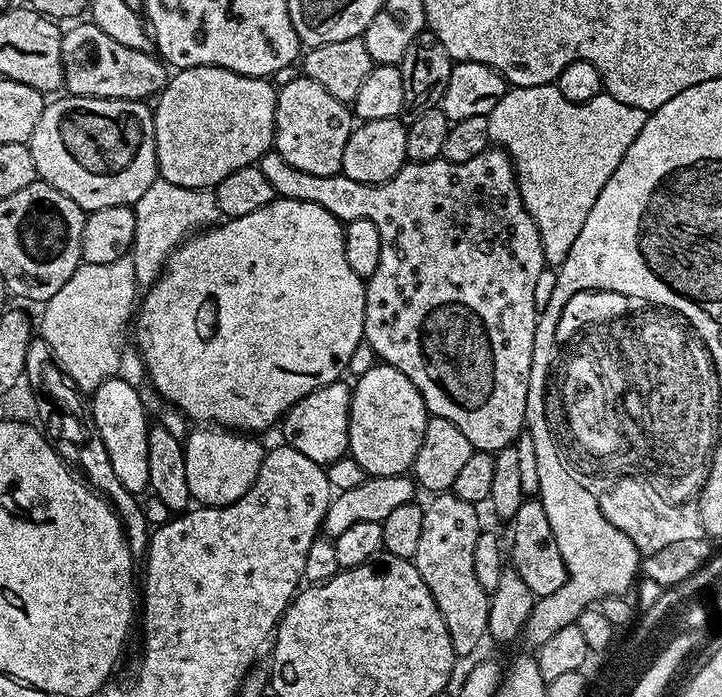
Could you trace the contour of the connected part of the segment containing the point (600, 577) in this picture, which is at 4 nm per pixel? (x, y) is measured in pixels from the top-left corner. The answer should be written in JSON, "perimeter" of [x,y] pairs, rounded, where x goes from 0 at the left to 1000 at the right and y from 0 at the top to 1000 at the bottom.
{"perimeter":[[[745,631],[740,634],[741,656],[745,660],[745,686],[748,702],[745,714],[756,732],[756,743],[762,743],[762,760],[767,760],[767,772],[773,778],[773,789],[778,789],[778,806],[787,813],[787,834],[773,846],[760,855],[751,855],[744,859],[737,879],[731,888],[729,914],[738,927],[747,927],[762,915],[778,898],[789,898],[806,881],[806,875],[821,871],[827,864],[838,861],[841,855],[863,855],[871,846],[870,842],[880,835],[881,826],[888,819],[889,792],[871,780],[861,760],[856,760],[835,740],[834,732],[827,723],[817,717],[817,709],[805,709],[803,700],[796,700],[792,689],[785,689],[780,669],[770,661],[767,633]]]}

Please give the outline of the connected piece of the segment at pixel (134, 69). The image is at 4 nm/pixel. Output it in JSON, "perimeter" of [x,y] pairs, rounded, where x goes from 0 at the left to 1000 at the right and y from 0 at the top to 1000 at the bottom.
{"perimeter":[[[130,33],[104,34],[98,36],[101,40],[96,46],[93,42],[87,47],[86,60],[89,126],[98,136],[143,143],[204,145],[231,123],[235,98],[220,79],[209,73],[198,75],[180,66],[169,66],[169,60],[158,60],[152,49],[136,43],[136,37]]]}

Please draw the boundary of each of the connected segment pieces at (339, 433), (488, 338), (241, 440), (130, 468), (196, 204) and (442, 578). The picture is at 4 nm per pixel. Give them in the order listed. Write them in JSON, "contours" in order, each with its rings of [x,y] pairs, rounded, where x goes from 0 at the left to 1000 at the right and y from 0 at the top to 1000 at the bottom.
{"contours":[[[[476,548],[453,551],[414,574],[391,598],[393,608],[392,636],[429,657],[429,663],[453,669],[468,657],[482,653],[482,607],[485,605],[485,577],[488,558]]],[[[691,209],[677,211],[675,218],[662,221],[662,227],[651,227],[651,232],[640,232],[630,235],[614,227],[605,227],[596,231],[579,231],[576,234],[561,234],[557,244],[551,244],[551,250],[546,250],[546,255],[540,255],[533,264],[497,264],[490,261],[490,255],[479,255],[475,250],[463,253],[447,253],[446,250],[424,250],[424,244],[413,244],[413,238],[402,238],[402,232],[396,232],[396,227],[391,227],[391,221],[381,215],[370,218],[357,232],[357,240],[363,244],[363,250],[368,250],[368,255],[374,260],[374,267],[380,267],[384,283],[393,290],[414,290],[417,293],[439,293],[446,296],[446,301],[452,301],[457,307],[463,307],[465,314],[472,319],[485,316],[511,316],[518,319],[518,324],[524,324],[524,336],[529,341],[529,364],[524,369],[524,387],[518,387],[515,396],[508,397],[507,412],[504,416],[504,488],[517,502],[521,504],[522,512],[530,521],[546,525],[551,531],[557,531],[557,537],[562,537],[562,542],[568,542],[568,548],[573,548],[573,554],[584,565],[587,580],[591,582],[598,597],[611,597],[623,605],[629,605],[629,611],[634,611],[634,617],[640,617],[640,623],[645,623],[645,628],[651,628],[655,644],[661,648],[690,650],[697,643],[713,638],[715,628],[720,620],[727,618],[729,607],[726,595],[729,594],[729,565],[731,564],[731,549],[734,548],[734,525],[737,524],[737,509],[740,508],[740,479],[742,478],[742,461],[745,458],[745,430],[742,436],[742,412],[748,407],[748,395],[756,389],[753,377],[753,360],[751,359],[751,341],[745,336],[745,324],[740,319],[740,313],[729,301],[729,296],[720,283],[720,268],[715,260],[715,241],[709,235],[709,228],[704,225],[702,218]]],[[[271,611],[266,621],[253,633],[258,687],[262,692],[262,709],[265,716],[277,726],[306,729],[309,723],[323,723],[346,703],[346,697],[357,686],[357,674],[366,661],[367,638],[360,638],[359,630],[343,623],[334,623],[325,617],[317,617],[309,611]]],[[[150,544],[126,564],[127,598],[136,611],[136,623],[141,623],[141,634],[147,634],[147,651],[152,651],[152,663],[158,669],[163,692],[169,692],[169,697],[175,697],[175,703],[184,709],[204,707],[208,692],[204,646],[208,603],[193,560],[180,547],[169,544]]],[[[217,255],[191,284],[186,294],[188,307],[188,334],[180,363],[186,376],[186,393],[195,415],[209,415],[227,389],[238,363],[256,349],[267,336],[287,330],[306,314],[305,297],[298,274],[287,270],[259,270],[241,267],[235,261]]],[[[604,709],[587,729],[584,743],[584,768],[579,776],[579,789],[573,808],[579,824],[584,824],[584,835],[596,846],[612,887],[618,892],[618,904],[623,904],[623,921],[629,927],[633,943],[648,941],[676,912],[676,868],[679,852],[668,846],[661,826],[657,824],[657,778],[662,778],[668,762],[661,725],[645,720],[625,709]]]]}

